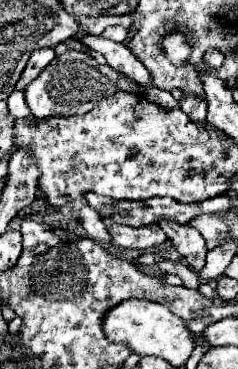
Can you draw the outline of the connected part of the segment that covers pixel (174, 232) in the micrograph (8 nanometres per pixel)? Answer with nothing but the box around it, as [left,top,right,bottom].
[159,220,207,272]

